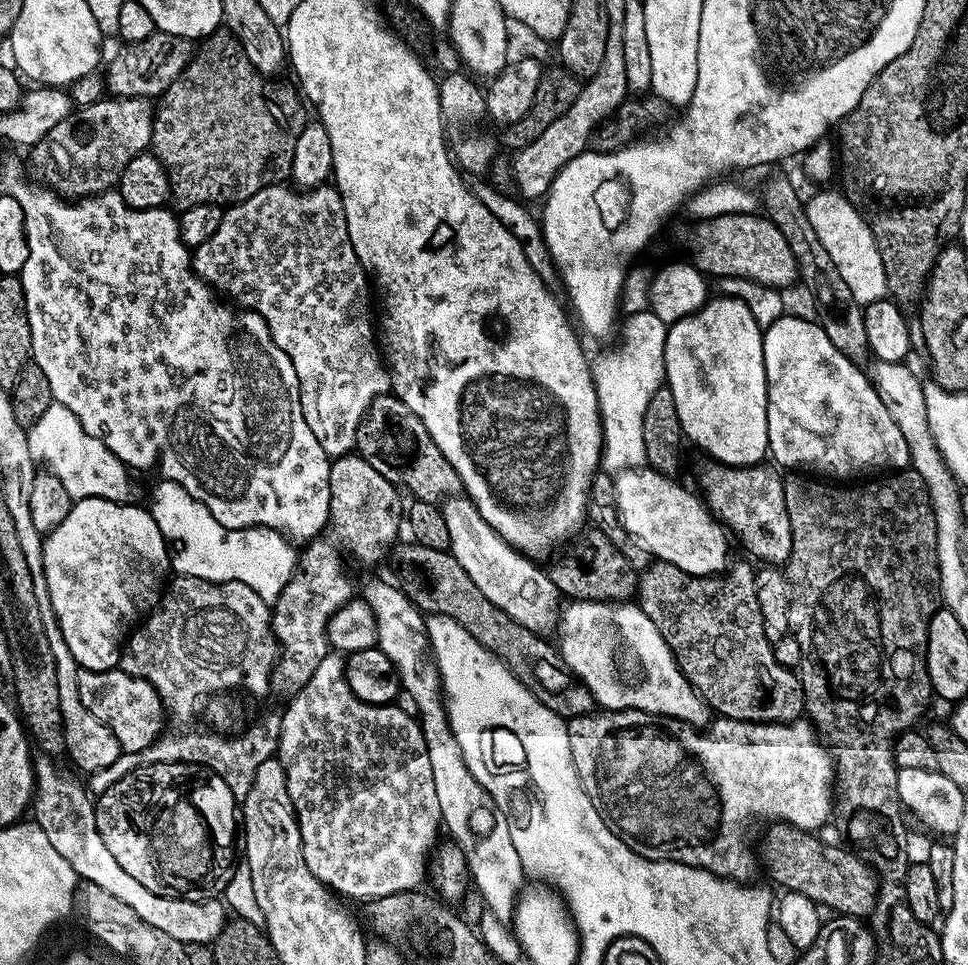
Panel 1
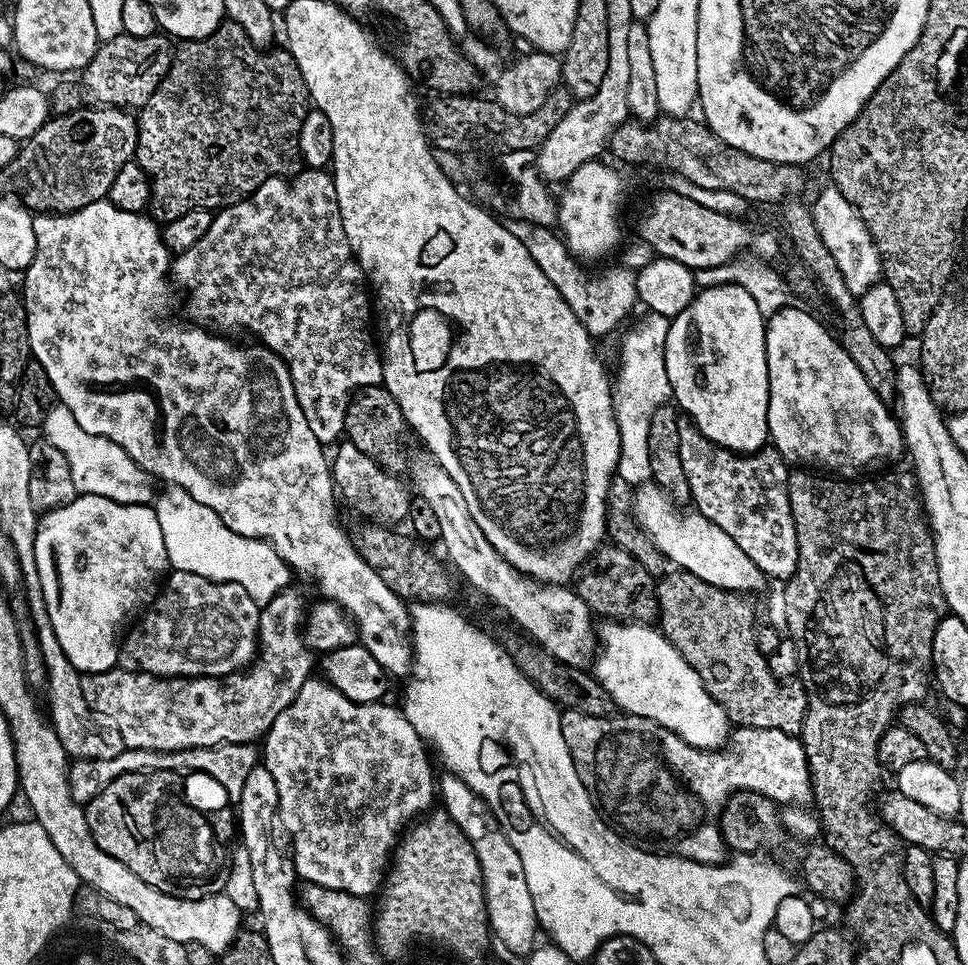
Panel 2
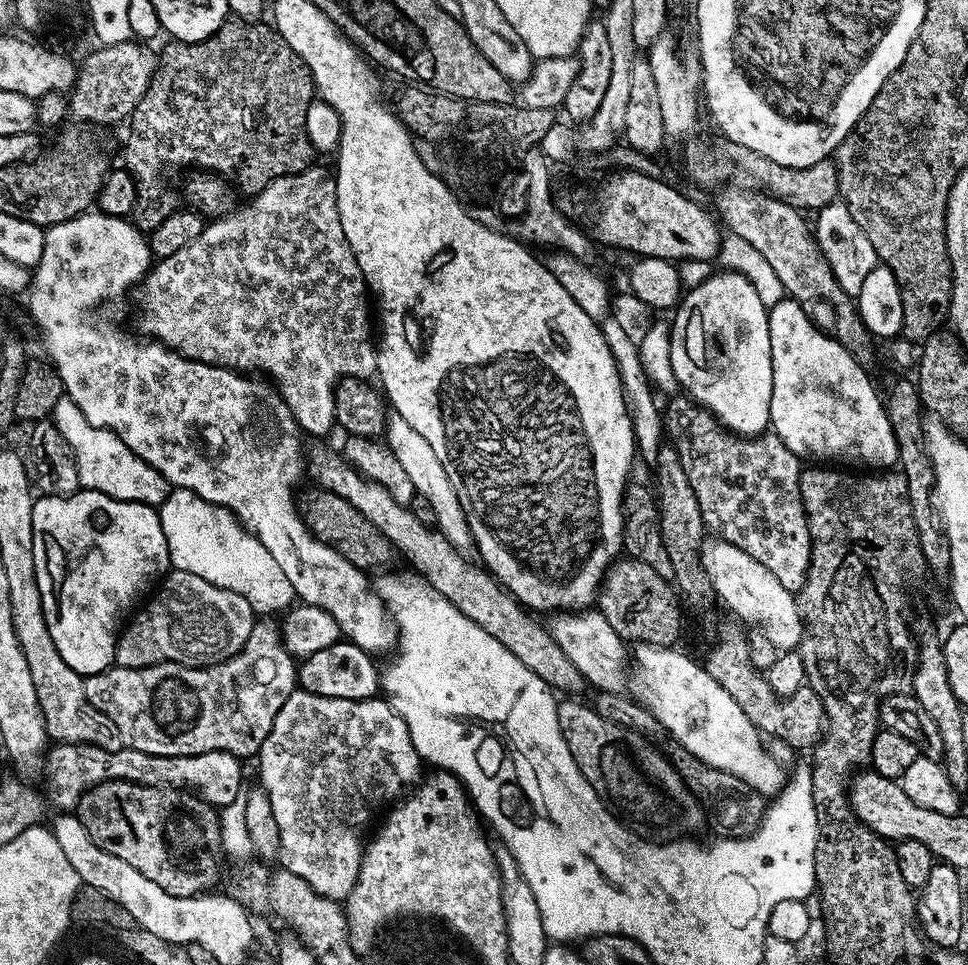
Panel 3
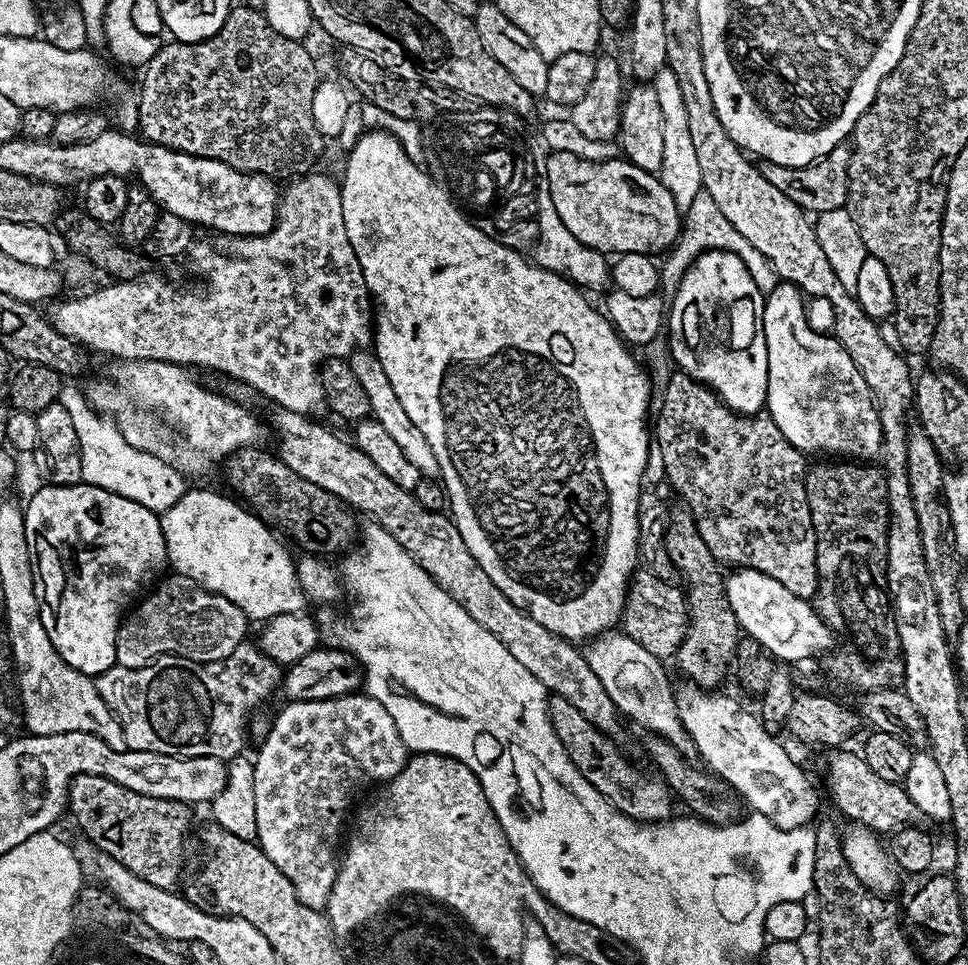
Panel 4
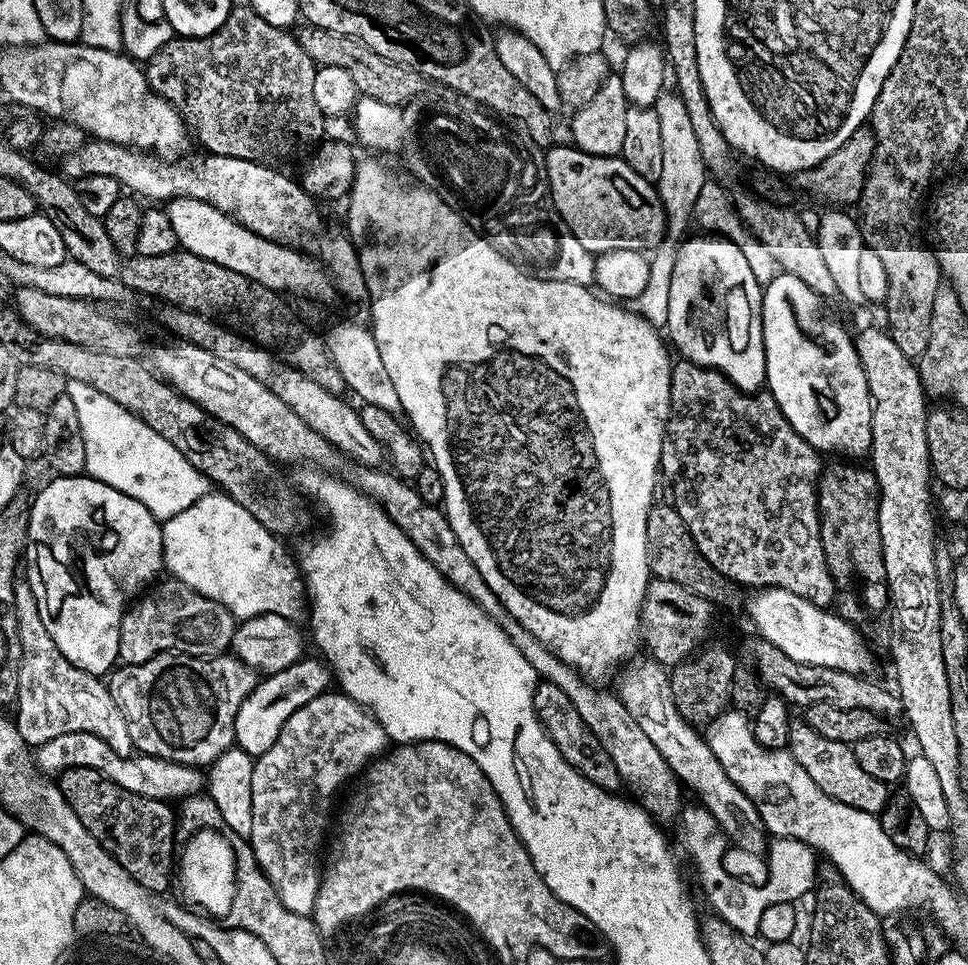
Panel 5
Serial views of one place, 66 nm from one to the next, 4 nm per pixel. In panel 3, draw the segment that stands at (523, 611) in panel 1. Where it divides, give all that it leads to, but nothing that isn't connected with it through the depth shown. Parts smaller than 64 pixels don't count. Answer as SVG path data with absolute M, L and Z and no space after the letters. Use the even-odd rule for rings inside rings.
M393 411L386 420L385 443L402 465L402 470L410 477L410 482L415 486L417 495L424 496L430 506L433 506L437 527L444 537L460 553L470 556L475 553L473 534L466 522L465 512L461 503L458 502L457 491L446 474L445 467L438 459L438 454L430 447L430 442L419 434L418 430L410 426L400 414ZM599 609L557 611L547 619L546 627L570 662L578 667L585 681L594 686L593 689L608 693L623 693L626 690L628 672L625 672L624 664L627 645Z

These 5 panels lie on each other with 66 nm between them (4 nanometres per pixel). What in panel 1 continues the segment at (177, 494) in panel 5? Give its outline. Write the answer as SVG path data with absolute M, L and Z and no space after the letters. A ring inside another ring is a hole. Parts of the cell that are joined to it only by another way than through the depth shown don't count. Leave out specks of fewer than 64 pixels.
M53 404L38 418L38 422L27 429L28 445L32 459L45 460L47 471L61 480L62 486L72 496L73 501L86 498L106 498L119 504L125 503L132 492L132 480L128 465L112 453L98 438L86 434L78 418L66 406Z

